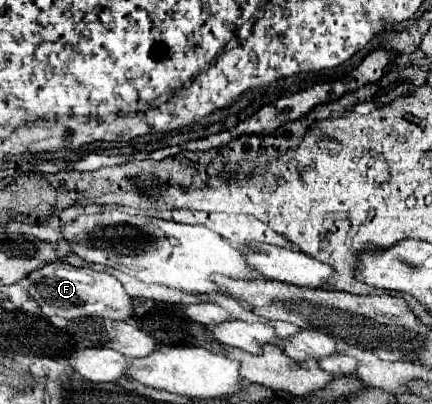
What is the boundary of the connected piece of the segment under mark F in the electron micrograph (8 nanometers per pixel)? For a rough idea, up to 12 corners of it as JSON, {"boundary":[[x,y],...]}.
{"boundary":[[49,262],[21,284],[45,316],[125,320],[107,272]]}

